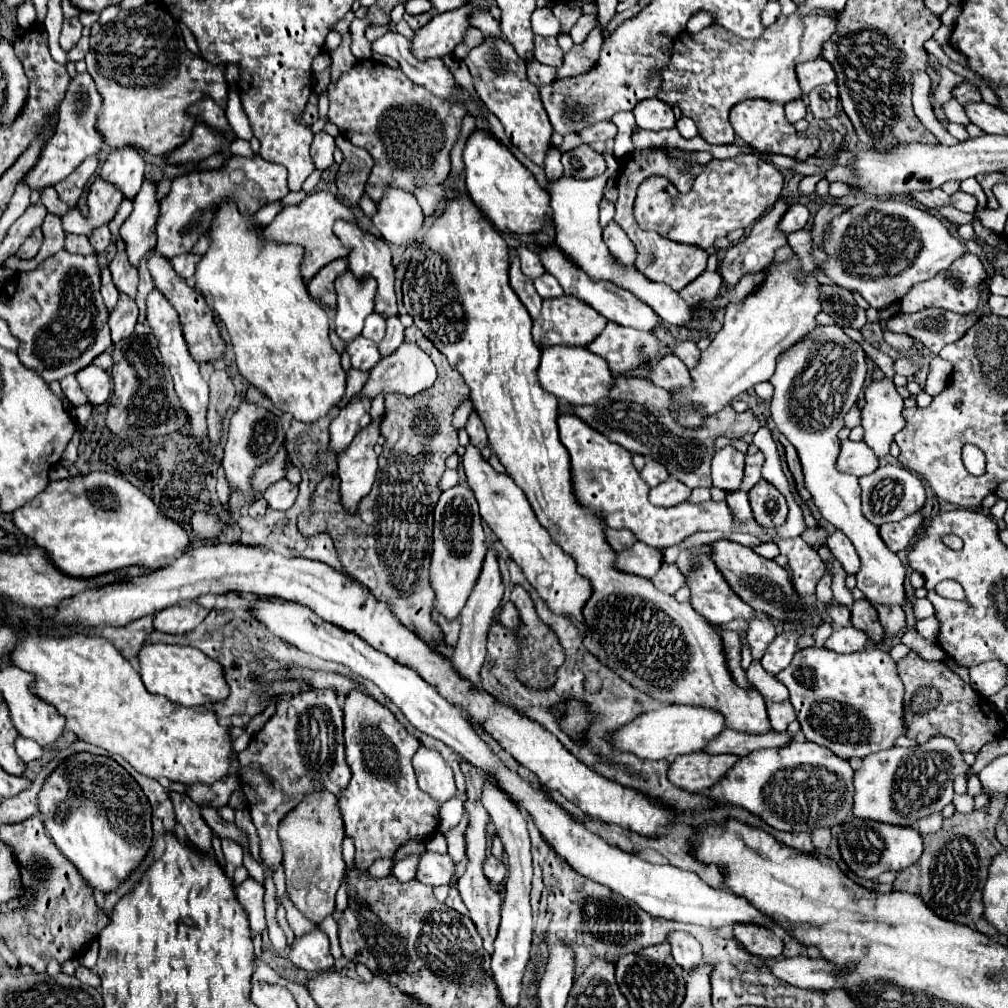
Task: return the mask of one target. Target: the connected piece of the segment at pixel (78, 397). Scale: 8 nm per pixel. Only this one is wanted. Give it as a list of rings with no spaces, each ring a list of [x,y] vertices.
[[[76,375],[64,377],[64,379],[60,381],[60,387],[62,387],[64,395],[68,397],[68,401],[70,401],[74,407],[80,407],[80,405],[88,403],[86,395],[82,393],[82,389],[80,389],[80,385],[78,385],[78,379],[76,379]]]

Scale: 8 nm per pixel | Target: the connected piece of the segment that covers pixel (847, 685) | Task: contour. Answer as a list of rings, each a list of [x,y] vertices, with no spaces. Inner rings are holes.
[[[808,647],[796,651],[792,665],[786,667],[776,677],[780,683],[784,683],[790,691],[790,703],[794,705],[796,719],[800,721],[800,727],[804,731],[806,741],[812,741],[820,747],[830,749],[840,759],[864,759],[870,753],[892,749],[896,739],[904,735],[906,723],[904,723],[904,683],[898,677],[896,663],[892,661],[890,653],[878,649],[878,647],[866,647],[864,651],[852,653],[852,655],[838,655],[830,653],[824,647]]]

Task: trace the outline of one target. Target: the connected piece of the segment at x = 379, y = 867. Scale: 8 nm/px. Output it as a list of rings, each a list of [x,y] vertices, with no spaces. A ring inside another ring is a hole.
[[[384,857],[384,859],[378,859],[370,869],[368,869],[368,875],[372,877],[384,877],[384,875],[390,875],[392,873],[392,859],[390,857]]]

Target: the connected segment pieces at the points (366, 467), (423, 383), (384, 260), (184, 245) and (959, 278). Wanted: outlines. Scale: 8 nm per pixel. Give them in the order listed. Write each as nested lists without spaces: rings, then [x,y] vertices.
[[[382,419],[378,421],[372,421],[370,427],[362,429],[362,433],[358,433],[354,437],[354,441],[350,443],[350,447],[346,449],[346,453],[342,453],[342,457],[338,459],[338,477],[340,477],[340,503],[342,507],[348,511],[348,513],[356,513],[358,509],[358,503],[370,493],[372,485],[374,485],[374,479],[376,479],[376,471],[378,471],[378,463],[376,463],[376,455],[374,455],[374,445],[376,445],[376,439],[380,437],[380,423]]]
[[[402,343],[394,355],[378,361],[378,365],[370,371],[366,385],[362,387],[362,391],[358,395],[374,399],[376,395],[390,395],[390,393],[398,393],[404,397],[414,397],[422,391],[426,391],[428,387],[432,387],[436,381],[436,367],[430,361],[430,357],[426,357],[426,353],[422,353],[420,349],[416,349],[416,345],[410,343]]]
[[[336,221],[334,231],[338,235],[338,239],[350,247],[350,255],[348,255],[348,265],[350,271],[362,281],[362,277],[372,277],[378,283],[378,291],[374,297],[374,311],[384,315],[384,317],[392,317],[398,313],[396,309],[396,295],[394,295],[394,265],[392,265],[392,253],[386,241],[376,239],[374,235],[370,235],[368,231],[364,231],[358,225],[346,223],[346,221]]]
[[[238,157],[232,159],[226,169],[214,169],[214,171],[202,171],[202,173],[188,173],[182,177],[176,177],[172,181],[170,193],[160,201],[160,215],[156,221],[156,251],[166,257],[174,259],[176,255],[188,253],[192,245],[198,241],[200,235],[206,235],[210,229],[210,221],[216,213],[216,205],[224,197],[232,197],[238,201],[238,207],[244,213],[254,215],[254,211],[266,203],[280,201],[290,193],[286,185],[286,169],[282,165],[270,165],[268,161],[262,161],[262,157]]]
[[[966,253],[966,255],[958,257],[954,261],[954,265],[950,265],[948,269],[944,269],[930,281],[922,281],[922,283],[914,285],[914,289],[910,289],[910,293],[900,301],[900,311],[918,313],[928,307],[940,307],[940,309],[948,309],[948,311],[954,311],[960,315],[974,313],[978,307],[978,301],[980,301],[980,287],[982,287],[984,279],[986,279],[986,269],[984,269],[982,261],[976,255]]]

